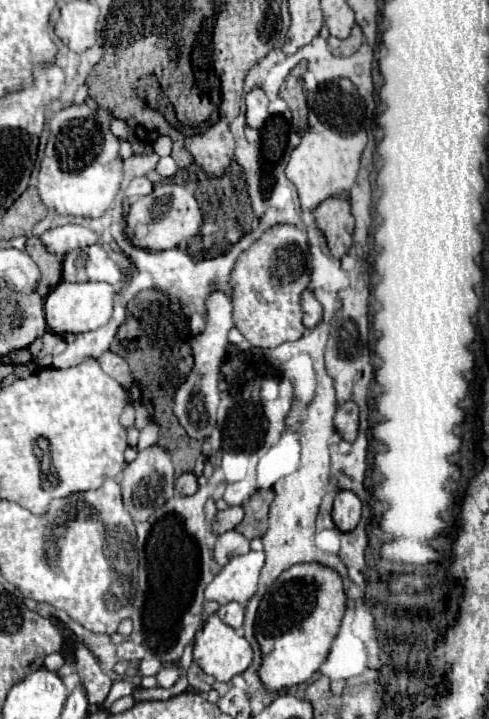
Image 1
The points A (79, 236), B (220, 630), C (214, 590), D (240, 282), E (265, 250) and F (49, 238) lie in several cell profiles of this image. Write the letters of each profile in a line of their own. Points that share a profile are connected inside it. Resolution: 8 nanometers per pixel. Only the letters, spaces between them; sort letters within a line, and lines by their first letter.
A F
B
C
D E

